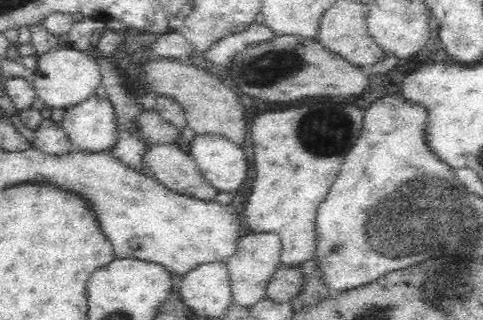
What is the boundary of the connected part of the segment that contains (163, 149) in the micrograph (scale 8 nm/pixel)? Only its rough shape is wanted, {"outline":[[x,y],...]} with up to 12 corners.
{"outline":[[145,143],[136,164],[176,193],[204,201],[215,189],[174,143]]}

